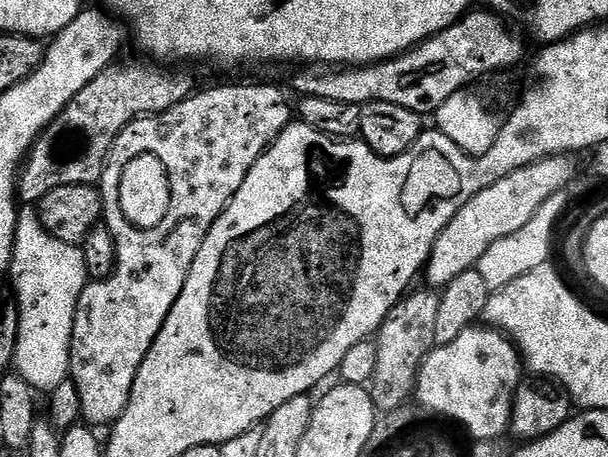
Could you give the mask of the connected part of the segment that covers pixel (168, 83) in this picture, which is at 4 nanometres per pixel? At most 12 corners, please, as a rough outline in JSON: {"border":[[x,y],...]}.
{"border":[[154,59],[116,64],[43,128],[20,202],[98,186],[113,143],[139,117],[196,92]]}

